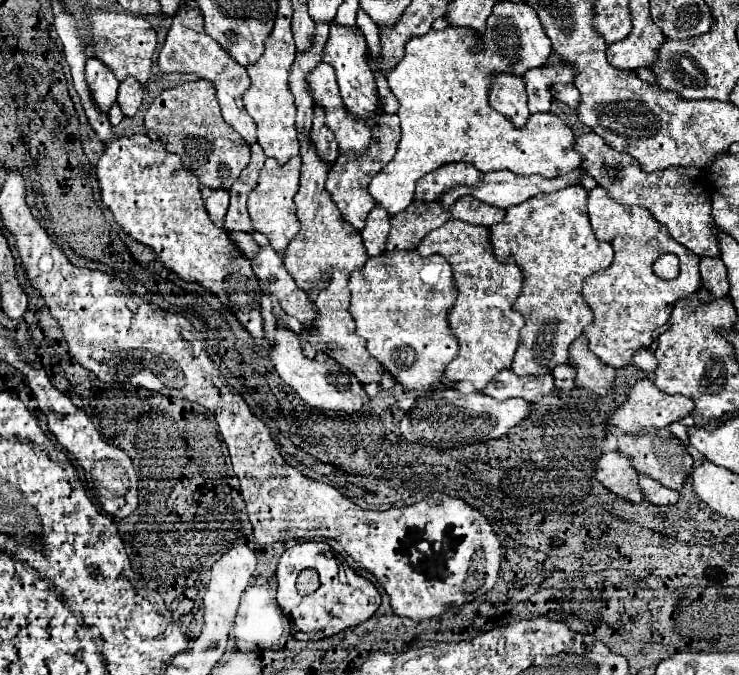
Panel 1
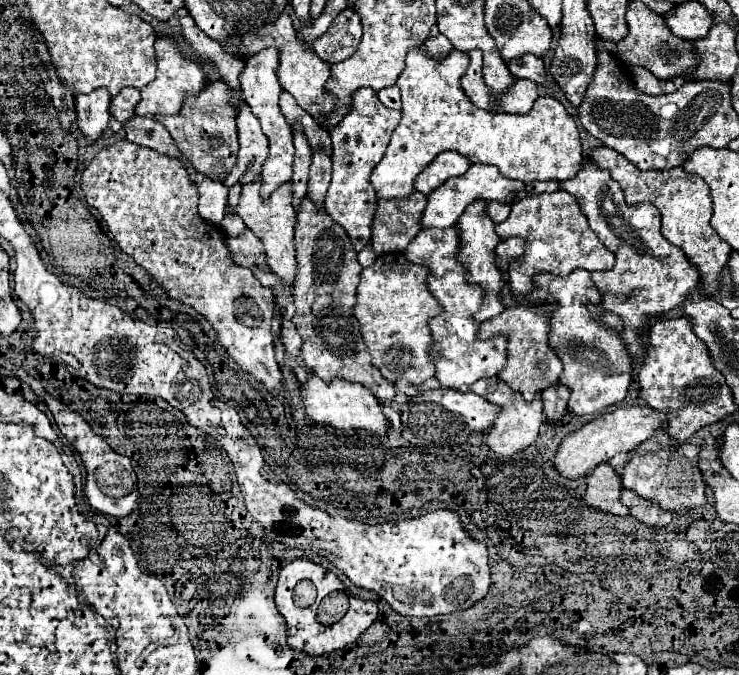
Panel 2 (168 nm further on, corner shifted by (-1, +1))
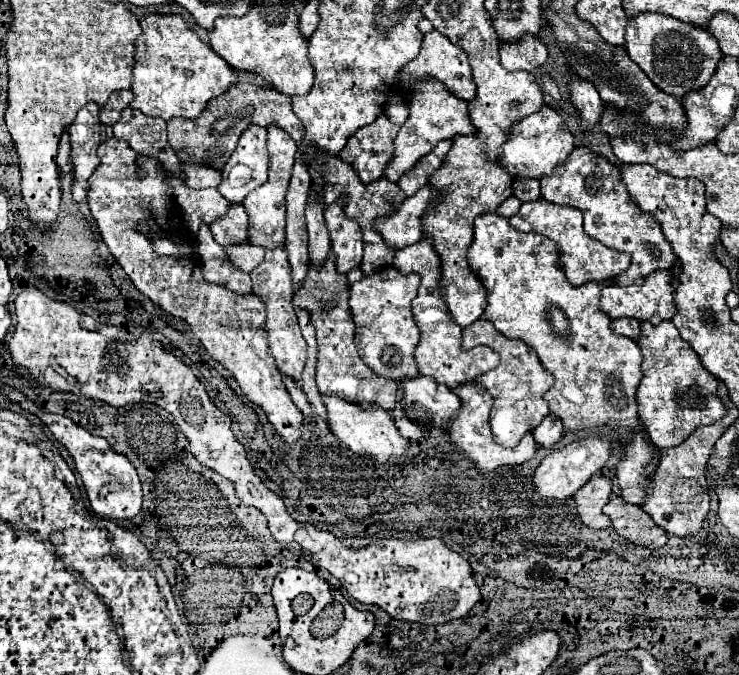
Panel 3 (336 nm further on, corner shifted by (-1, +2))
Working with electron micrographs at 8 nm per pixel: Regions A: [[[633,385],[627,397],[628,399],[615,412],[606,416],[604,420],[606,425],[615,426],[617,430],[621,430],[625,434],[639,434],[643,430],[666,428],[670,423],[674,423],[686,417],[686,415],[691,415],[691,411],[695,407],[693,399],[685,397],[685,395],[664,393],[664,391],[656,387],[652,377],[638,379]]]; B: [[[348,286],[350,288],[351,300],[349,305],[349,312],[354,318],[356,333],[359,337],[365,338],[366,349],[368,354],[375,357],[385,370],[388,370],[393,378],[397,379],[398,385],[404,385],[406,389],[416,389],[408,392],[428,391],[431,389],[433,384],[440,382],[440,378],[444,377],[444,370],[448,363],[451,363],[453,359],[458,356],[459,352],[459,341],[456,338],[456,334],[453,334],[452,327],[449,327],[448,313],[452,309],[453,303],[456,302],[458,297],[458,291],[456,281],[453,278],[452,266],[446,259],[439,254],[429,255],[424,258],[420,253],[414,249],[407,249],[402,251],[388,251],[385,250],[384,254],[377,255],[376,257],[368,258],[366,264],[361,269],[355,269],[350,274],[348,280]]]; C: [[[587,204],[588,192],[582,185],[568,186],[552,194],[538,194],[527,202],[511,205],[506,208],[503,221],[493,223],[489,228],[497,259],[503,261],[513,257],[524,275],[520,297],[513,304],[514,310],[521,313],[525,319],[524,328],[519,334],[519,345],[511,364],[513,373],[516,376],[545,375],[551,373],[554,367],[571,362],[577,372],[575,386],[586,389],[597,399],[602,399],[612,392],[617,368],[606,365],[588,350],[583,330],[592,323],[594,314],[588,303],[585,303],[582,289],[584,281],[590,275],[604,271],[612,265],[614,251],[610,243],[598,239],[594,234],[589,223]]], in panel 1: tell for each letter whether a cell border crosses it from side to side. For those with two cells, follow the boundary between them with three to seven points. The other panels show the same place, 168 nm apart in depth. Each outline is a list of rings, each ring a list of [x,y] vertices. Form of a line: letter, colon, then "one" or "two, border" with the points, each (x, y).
A: one
B: one
C: two, border (582, 336), (578, 336), (568, 347), (569, 361)

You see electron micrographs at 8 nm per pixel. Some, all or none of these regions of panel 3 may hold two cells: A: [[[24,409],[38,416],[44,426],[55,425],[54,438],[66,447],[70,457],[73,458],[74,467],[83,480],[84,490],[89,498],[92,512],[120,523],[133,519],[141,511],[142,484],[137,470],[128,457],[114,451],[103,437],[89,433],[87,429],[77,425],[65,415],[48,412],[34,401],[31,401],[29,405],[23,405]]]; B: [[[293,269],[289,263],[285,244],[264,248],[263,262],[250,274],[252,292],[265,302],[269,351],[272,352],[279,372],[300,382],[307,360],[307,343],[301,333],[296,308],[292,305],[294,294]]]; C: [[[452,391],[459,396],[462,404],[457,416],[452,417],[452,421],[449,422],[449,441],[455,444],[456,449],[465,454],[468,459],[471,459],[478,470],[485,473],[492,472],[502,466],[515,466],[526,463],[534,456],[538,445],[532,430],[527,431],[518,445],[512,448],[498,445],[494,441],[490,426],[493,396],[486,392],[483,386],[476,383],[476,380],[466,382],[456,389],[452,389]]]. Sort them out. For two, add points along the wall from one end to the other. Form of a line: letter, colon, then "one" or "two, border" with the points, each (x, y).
A: one
B: one
C: one

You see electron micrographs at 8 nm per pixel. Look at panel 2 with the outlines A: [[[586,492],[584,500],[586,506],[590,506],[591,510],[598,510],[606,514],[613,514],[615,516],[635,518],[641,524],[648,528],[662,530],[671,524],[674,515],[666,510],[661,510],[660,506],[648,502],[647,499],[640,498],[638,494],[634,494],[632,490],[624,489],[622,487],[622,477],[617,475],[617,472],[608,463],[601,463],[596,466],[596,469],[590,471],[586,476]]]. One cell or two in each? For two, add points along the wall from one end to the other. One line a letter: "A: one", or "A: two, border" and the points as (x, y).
A: two, border (624, 489), (620, 493), (619, 500), (628, 509), (629, 514)

